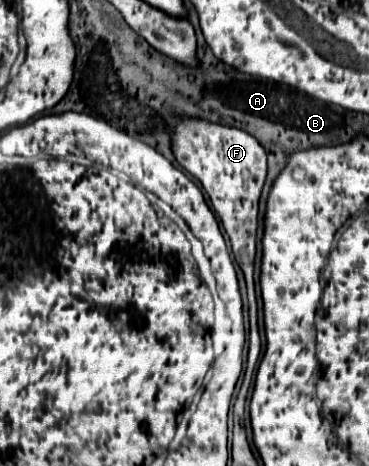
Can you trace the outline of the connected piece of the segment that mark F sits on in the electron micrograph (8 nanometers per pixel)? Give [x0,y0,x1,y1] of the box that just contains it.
[172,121,266,417]

